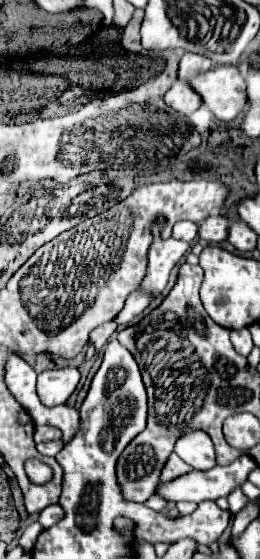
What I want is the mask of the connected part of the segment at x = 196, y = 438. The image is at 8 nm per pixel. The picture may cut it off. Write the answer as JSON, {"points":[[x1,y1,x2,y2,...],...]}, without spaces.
{"points":[[196,429,196,431,188,431,186,435,182,435,176,441,176,449,178,457,182,457,192,469,212,469,216,465,214,461,214,447,212,447,212,439,208,433]]}

